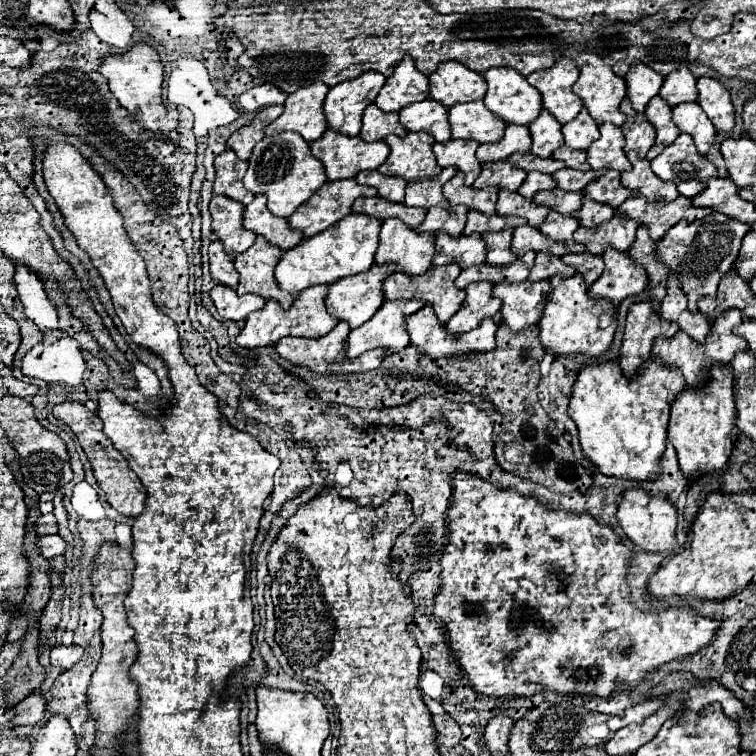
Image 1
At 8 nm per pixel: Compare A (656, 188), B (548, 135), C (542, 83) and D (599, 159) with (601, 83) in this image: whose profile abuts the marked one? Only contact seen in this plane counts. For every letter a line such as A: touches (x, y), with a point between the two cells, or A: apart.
A: apart
B: apart
C: touches (575, 93)
D: touches (610, 123)

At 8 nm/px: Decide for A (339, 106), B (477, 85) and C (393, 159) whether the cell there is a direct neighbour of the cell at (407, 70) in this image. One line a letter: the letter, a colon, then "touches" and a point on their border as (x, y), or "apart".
A: touches (379, 90)
B: touches (428, 87)
C: apart

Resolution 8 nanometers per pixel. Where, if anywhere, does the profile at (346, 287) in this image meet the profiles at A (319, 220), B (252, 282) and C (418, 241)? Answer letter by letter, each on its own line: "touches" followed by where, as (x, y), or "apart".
A: apart
B: apart
C: touches (386, 264)

